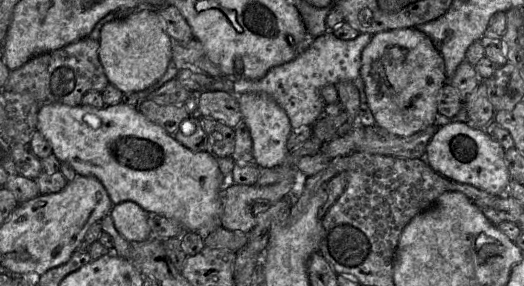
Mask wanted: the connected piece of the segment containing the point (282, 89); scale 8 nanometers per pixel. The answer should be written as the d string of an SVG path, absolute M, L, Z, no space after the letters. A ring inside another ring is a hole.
M327 30L324 34L315 38L298 57L290 62L273 67L262 79L235 79L233 95L258 93L272 98L285 111L291 127L298 129L312 126L324 113L324 107L327 105L321 96L321 90L324 86L336 85L341 81L350 81L358 89L360 97L357 126L375 126L375 118L369 108L364 82L360 75L361 54L371 39L371 34L360 33L353 40L341 40L332 31Z

